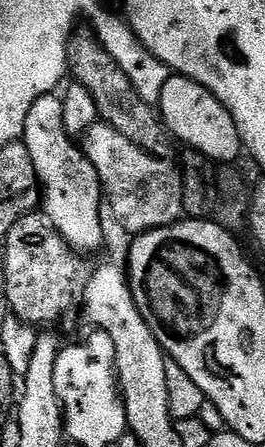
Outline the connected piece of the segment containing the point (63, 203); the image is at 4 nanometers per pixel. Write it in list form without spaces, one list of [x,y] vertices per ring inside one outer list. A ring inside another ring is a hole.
[[[43,97],[31,108],[31,112],[27,112],[23,141],[27,152],[31,152],[31,160],[35,164],[39,190],[43,195],[45,217],[51,220],[51,224],[61,233],[63,240],[67,240],[67,244],[78,255],[84,256],[84,254],[91,253],[92,250],[99,249],[101,241],[105,238],[105,230],[101,227],[101,210],[103,214],[101,181],[91,164],[91,160],[87,160],[84,149],[65,133],[63,128],[63,104],[60,97]]]

